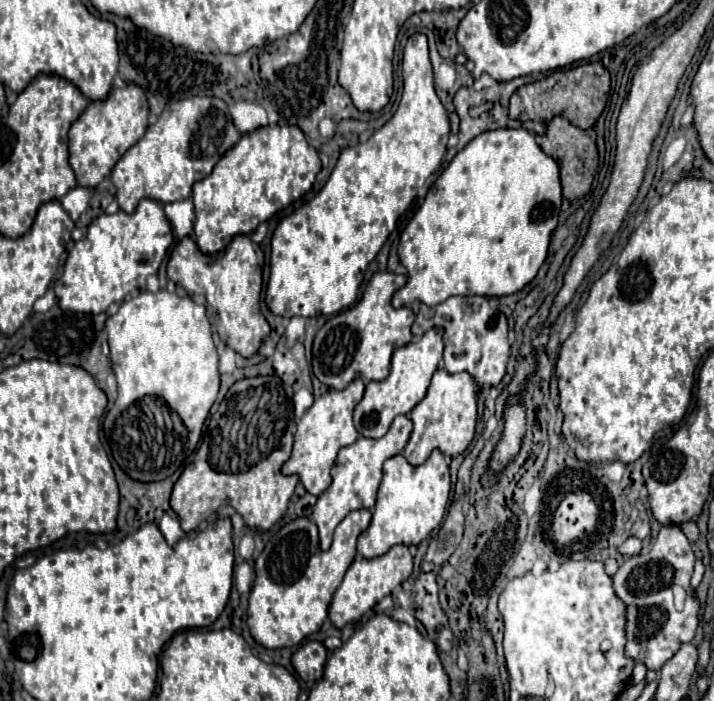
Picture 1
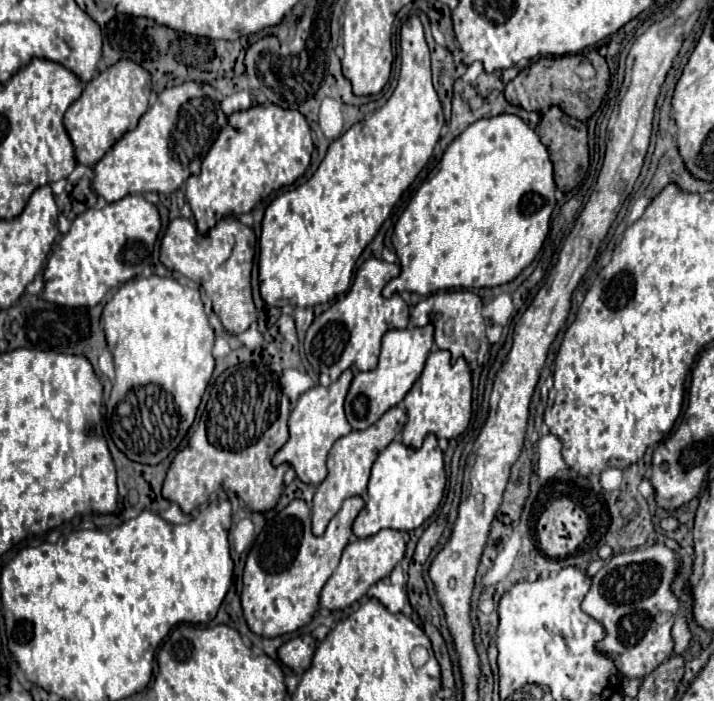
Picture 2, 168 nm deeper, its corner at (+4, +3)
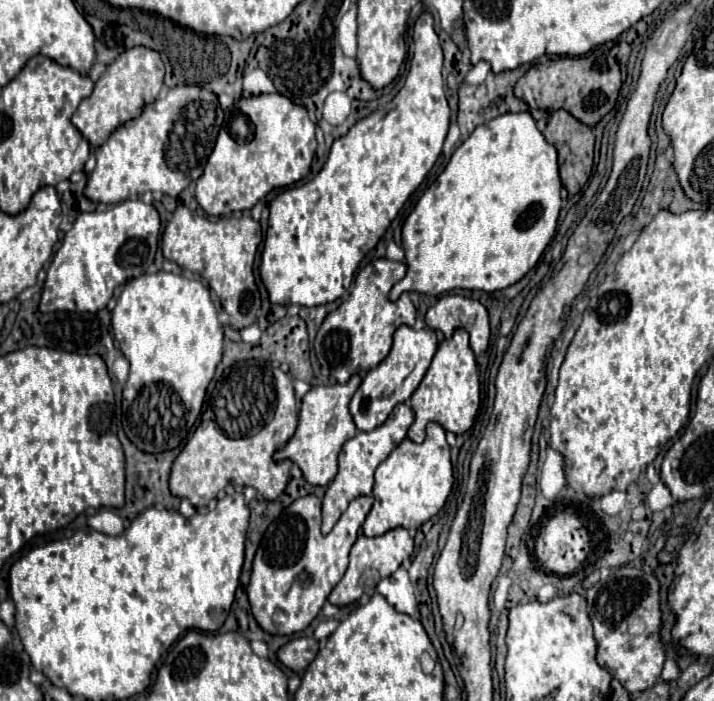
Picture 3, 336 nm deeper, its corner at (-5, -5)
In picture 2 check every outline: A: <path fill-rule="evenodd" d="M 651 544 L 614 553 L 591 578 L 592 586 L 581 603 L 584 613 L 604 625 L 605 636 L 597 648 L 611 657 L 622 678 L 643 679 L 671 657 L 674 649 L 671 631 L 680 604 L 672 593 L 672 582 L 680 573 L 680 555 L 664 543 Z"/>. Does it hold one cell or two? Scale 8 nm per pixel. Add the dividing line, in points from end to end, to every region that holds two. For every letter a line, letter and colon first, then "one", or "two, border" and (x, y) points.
A: one

